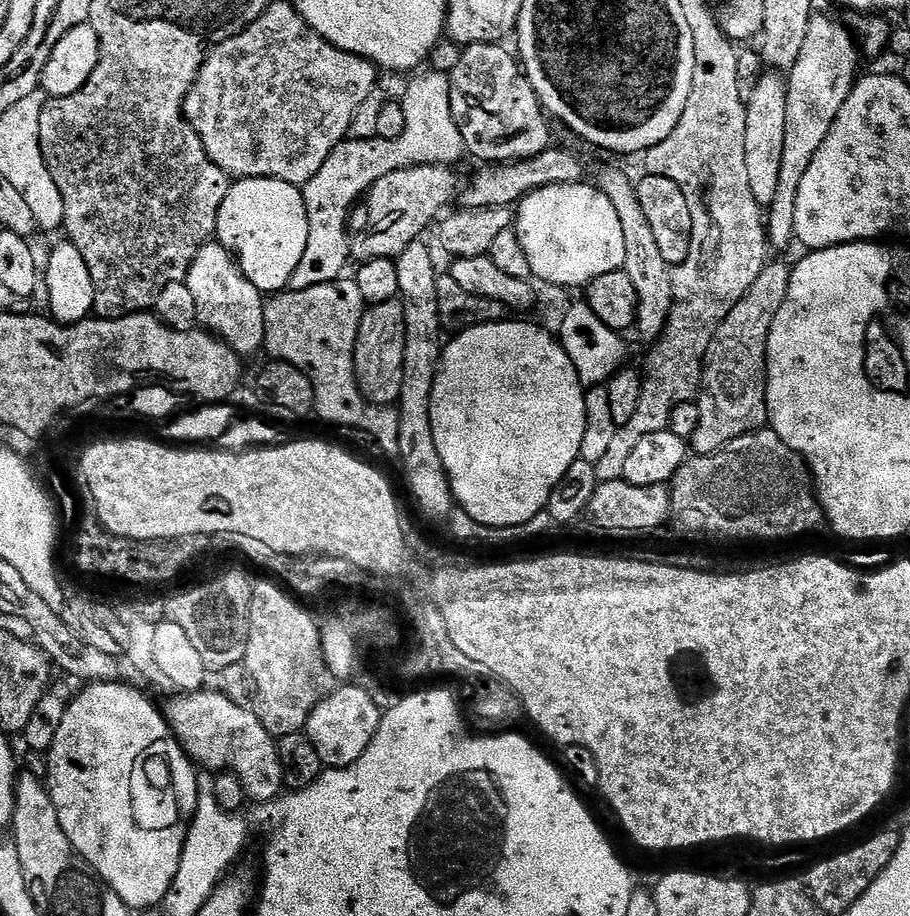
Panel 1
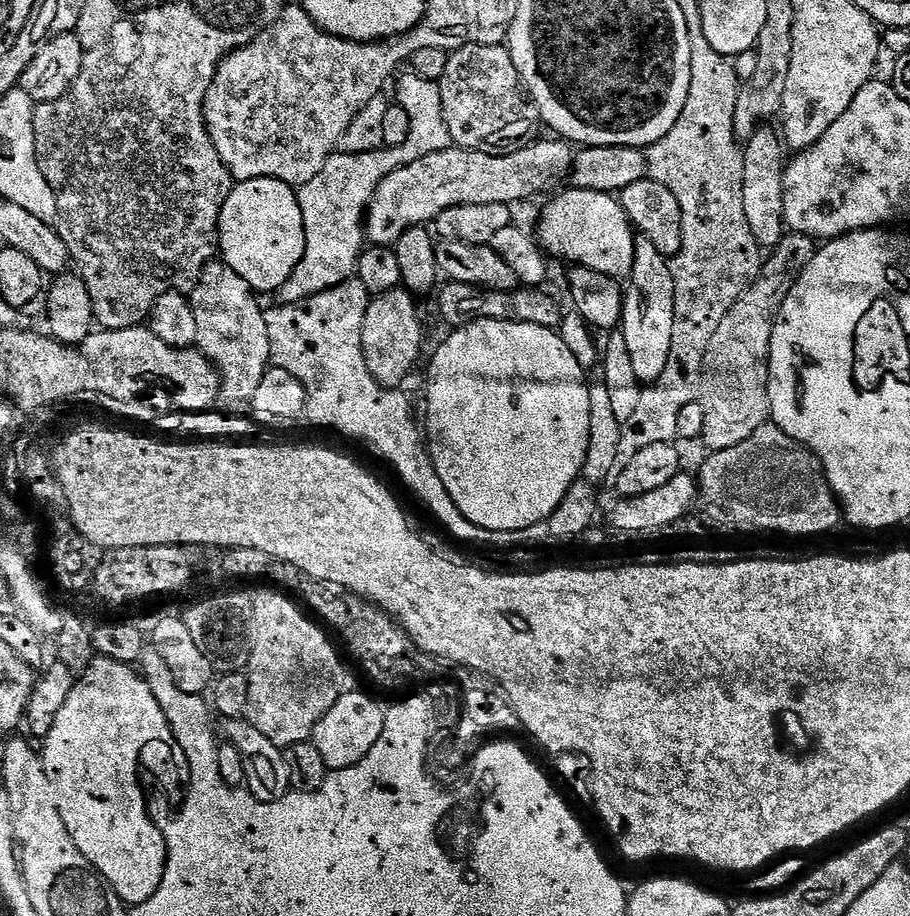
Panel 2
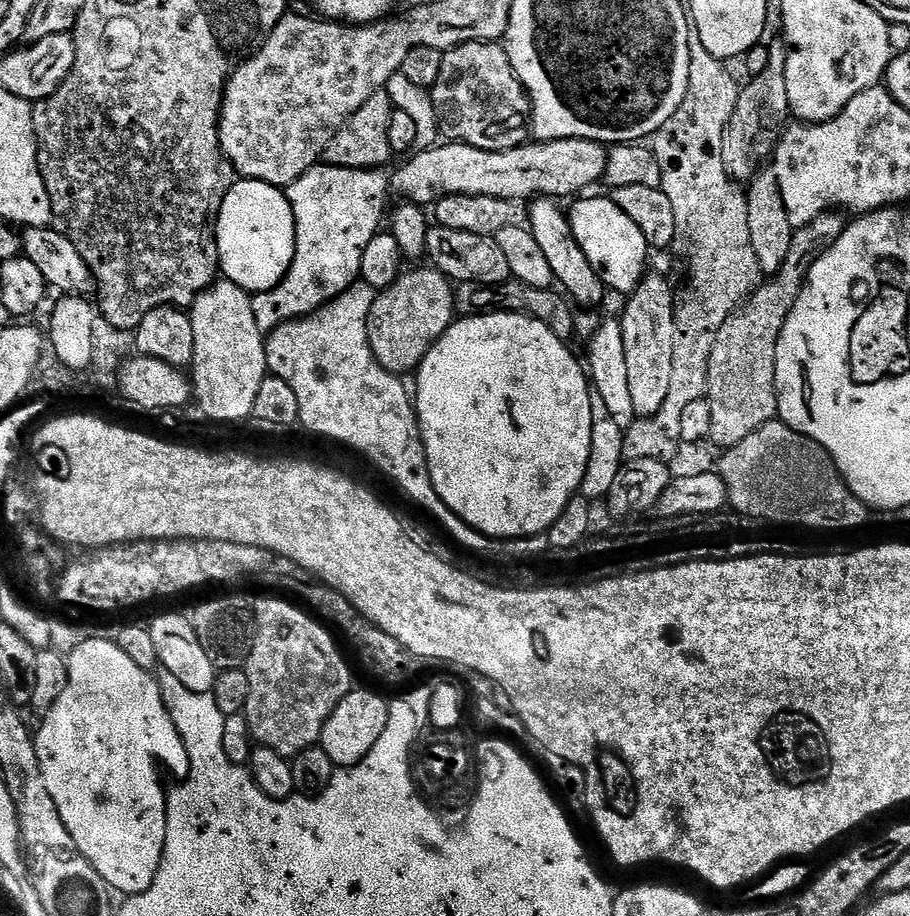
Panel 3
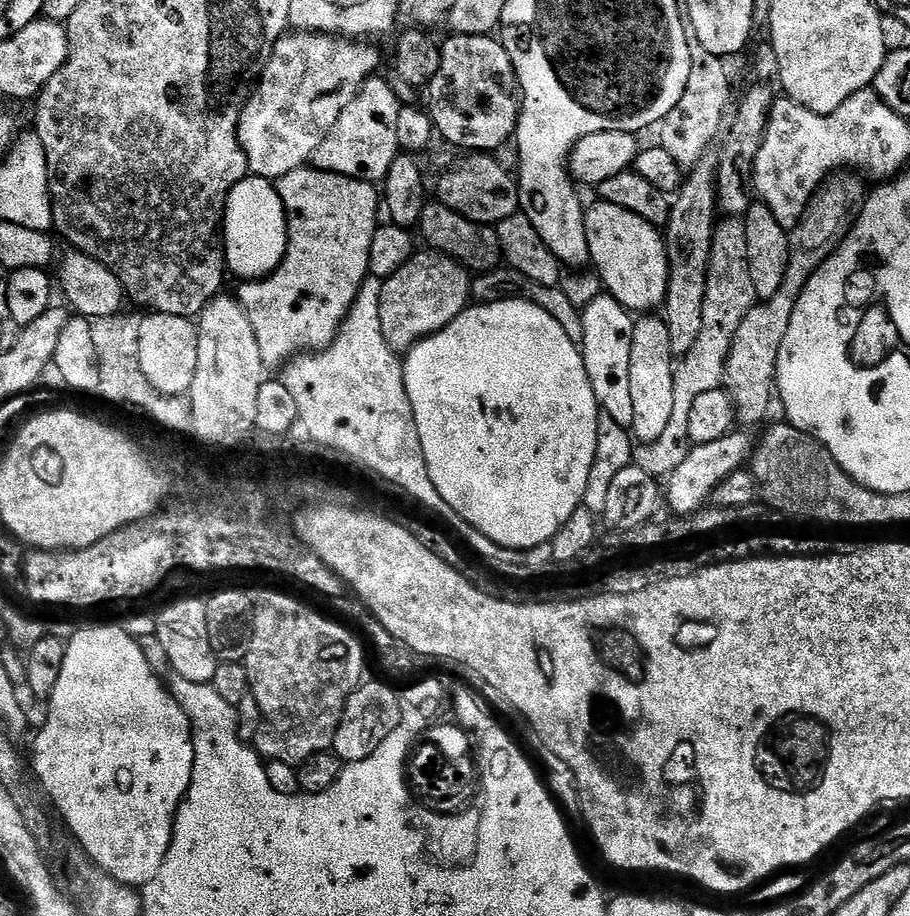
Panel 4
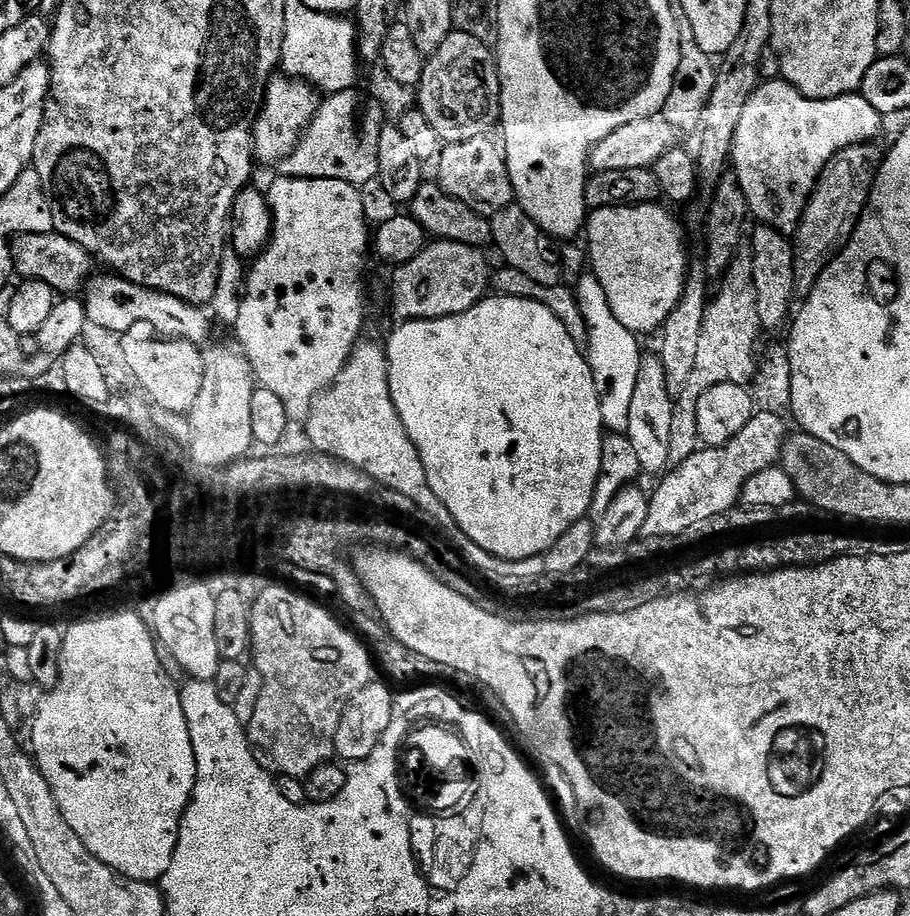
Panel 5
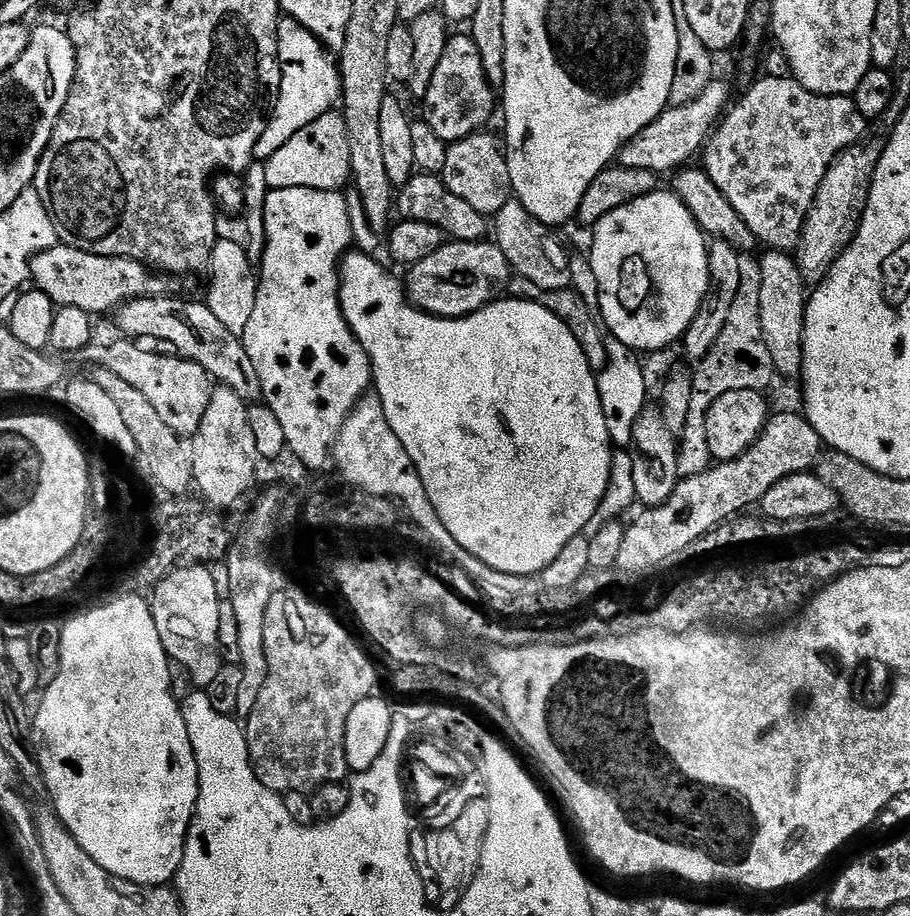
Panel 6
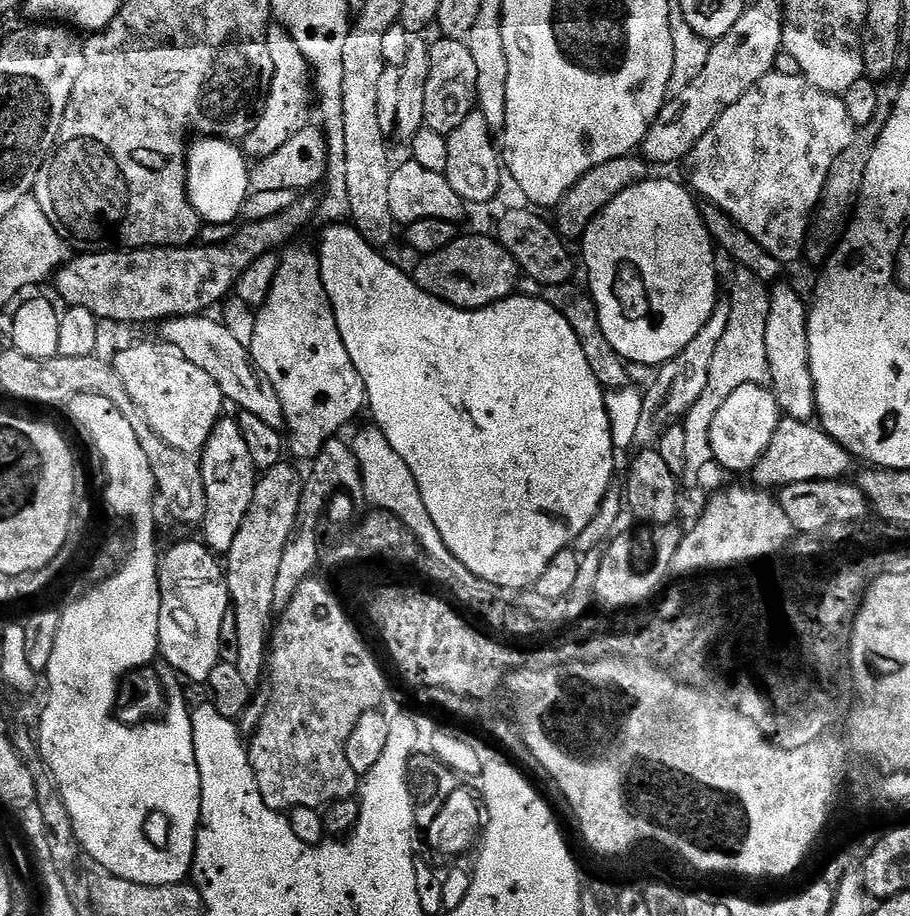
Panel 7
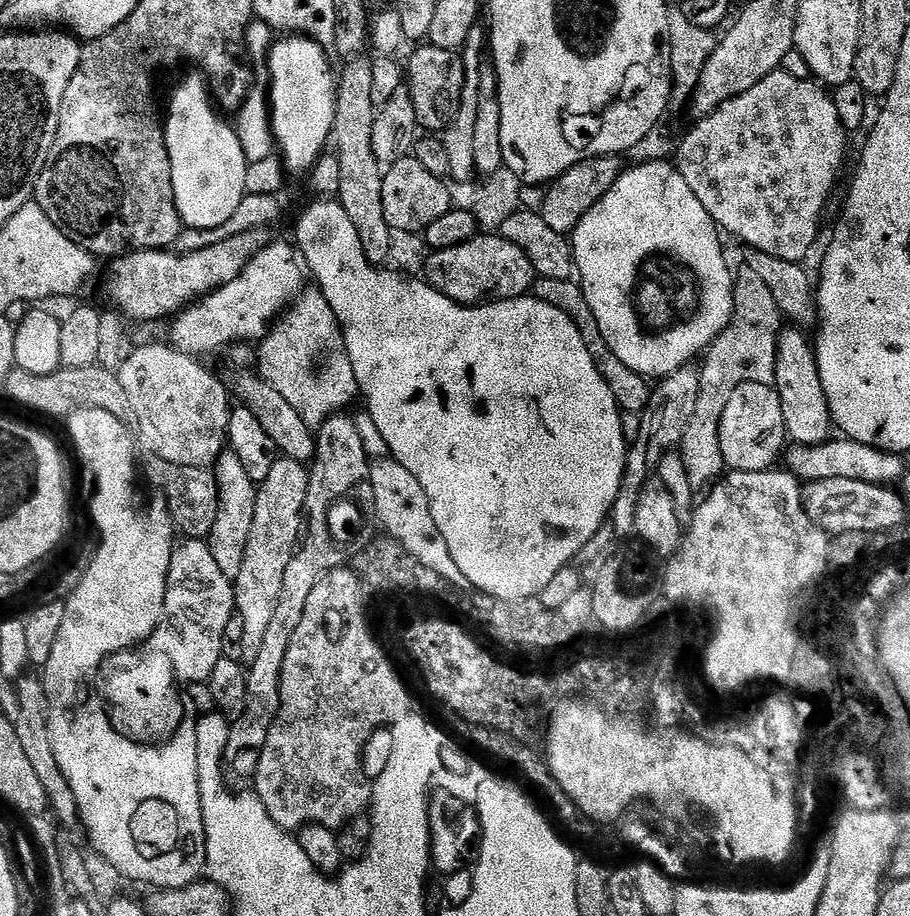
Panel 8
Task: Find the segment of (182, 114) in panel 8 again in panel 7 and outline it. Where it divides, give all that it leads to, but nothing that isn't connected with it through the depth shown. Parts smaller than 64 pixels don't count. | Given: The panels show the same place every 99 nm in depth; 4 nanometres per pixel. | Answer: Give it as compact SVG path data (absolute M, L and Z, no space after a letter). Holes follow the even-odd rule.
M200 138L186 152L188 203L207 224L235 225L250 195L250 160L235 143L219 138Z

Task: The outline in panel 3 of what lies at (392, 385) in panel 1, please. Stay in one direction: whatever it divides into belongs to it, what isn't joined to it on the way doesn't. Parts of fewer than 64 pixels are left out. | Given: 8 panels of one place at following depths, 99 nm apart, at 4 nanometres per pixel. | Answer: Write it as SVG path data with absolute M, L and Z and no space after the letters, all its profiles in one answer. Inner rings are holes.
M416 266L413 272L405 271L388 288L377 295L368 319L370 350L387 372L415 373L432 349L444 335L456 316L456 294L453 281L438 269Z

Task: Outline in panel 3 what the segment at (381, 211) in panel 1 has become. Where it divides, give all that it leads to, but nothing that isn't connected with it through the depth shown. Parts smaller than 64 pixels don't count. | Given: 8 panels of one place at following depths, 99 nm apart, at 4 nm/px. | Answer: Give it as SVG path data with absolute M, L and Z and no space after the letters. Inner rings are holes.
M575 136L565 140L546 140L543 142L525 142L517 148L491 152L478 150L469 144L459 142L440 142L435 146L417 151L409 155L408 160L390 176L390 188L409 204L421 206L435 205L437 200L447 196L485 196L509 202L516 200L531 201L533 198L560 198L556 196L579 197L591 184L600 184L604 179L604 171L608 162L609 149L599 144L599 139Z

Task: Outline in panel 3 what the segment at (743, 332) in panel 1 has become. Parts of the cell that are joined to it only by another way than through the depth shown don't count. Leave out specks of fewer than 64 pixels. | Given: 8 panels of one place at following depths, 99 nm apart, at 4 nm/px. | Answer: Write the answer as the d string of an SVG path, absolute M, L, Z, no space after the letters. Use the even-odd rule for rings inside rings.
M835 211L824 212L792 233L790 254L775 276L763 283L733 310L714 340L707 367L706 399L711 406L709 441L727 450L742 442L741 430L758 429L777 415L776 347L784 319L790 314L812 264L844 233L846 220Z

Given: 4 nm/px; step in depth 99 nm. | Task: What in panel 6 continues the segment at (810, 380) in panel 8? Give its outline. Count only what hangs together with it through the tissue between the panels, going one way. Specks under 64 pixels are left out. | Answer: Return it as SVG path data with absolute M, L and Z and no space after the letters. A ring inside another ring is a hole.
M775 250L765 251L765 256L758 260L762 274L762 290L760 291L760 317L762 318L762 338L766 342L766 350L770 350L773 369L784 376L799 377L804 371L804 311L810 295L802 274L798 270L795 259L787 252Z

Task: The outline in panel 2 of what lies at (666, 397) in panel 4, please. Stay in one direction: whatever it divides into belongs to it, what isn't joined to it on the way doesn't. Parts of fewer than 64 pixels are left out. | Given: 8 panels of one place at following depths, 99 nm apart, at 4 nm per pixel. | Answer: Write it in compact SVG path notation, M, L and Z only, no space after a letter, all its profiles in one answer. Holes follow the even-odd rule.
M637 235L632 275L627 281L624 292L622 333L630 352L630 362L634 365L634 374L640 379L641 385L655 384L662 370L666 370L666 362L669 362L670 357L670 344L673 341L674 316L675 290L669 257L662 255L654 247L654 242L650 242L650 238Z

